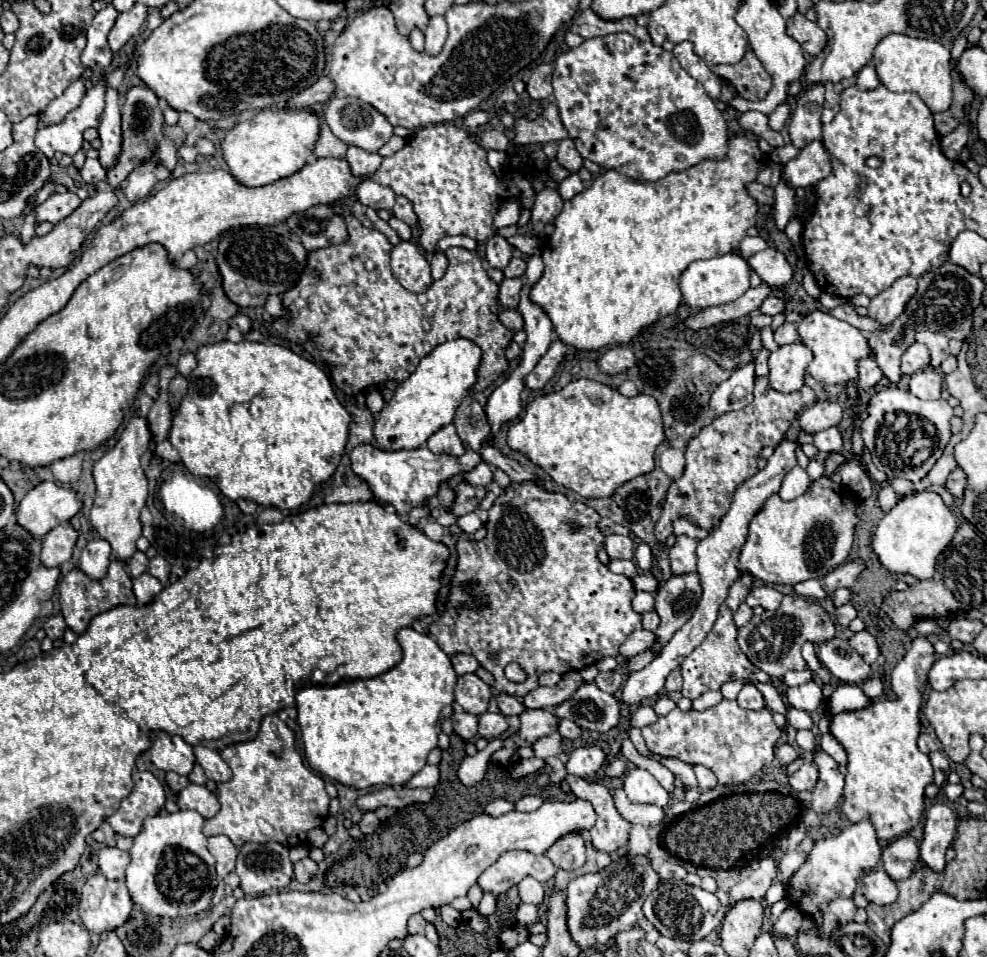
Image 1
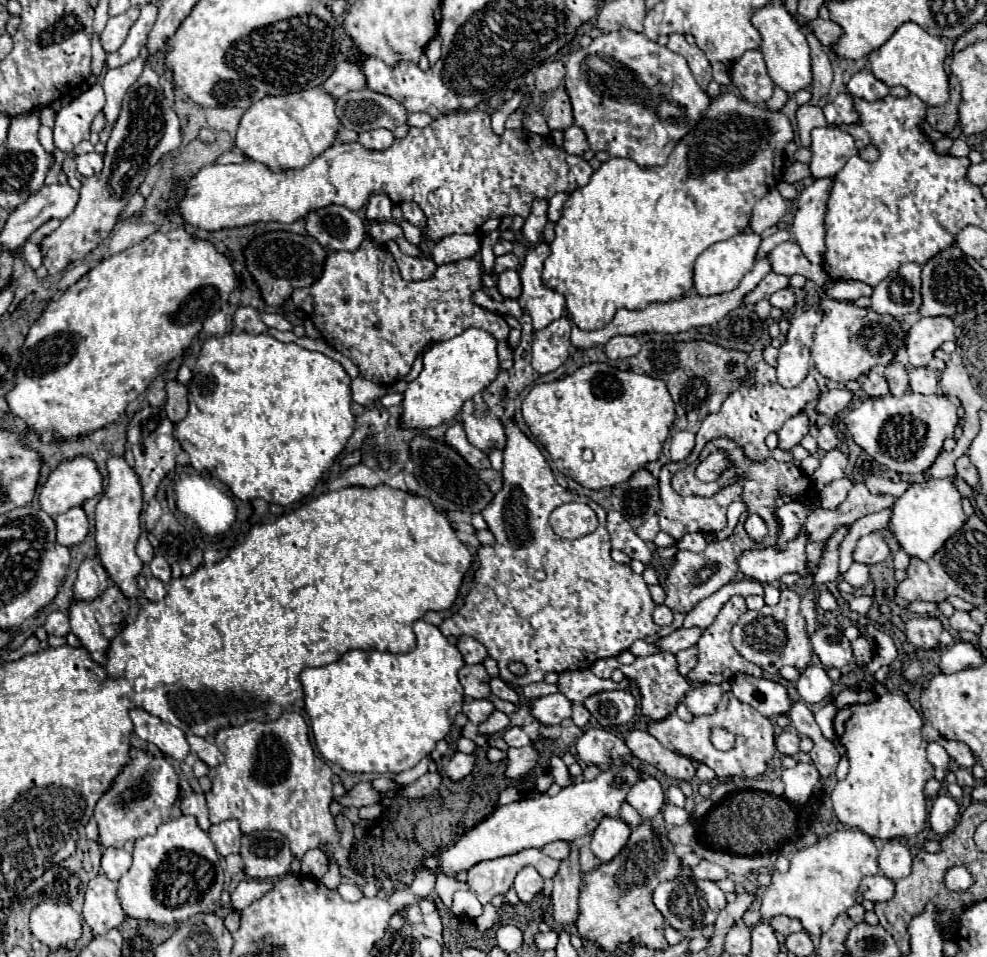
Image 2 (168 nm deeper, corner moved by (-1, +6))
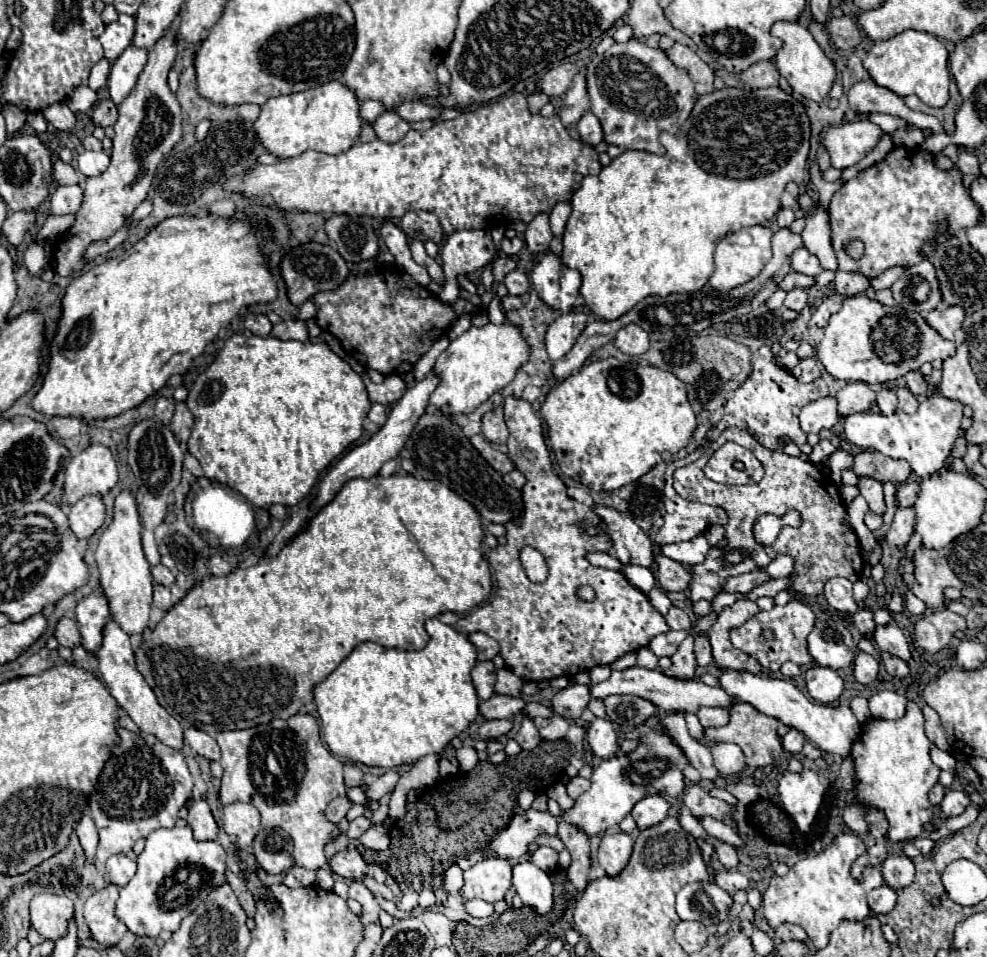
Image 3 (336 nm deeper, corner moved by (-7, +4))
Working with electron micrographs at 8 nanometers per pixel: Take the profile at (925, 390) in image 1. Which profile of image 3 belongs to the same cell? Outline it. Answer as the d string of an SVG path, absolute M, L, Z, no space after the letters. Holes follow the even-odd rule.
M909 372L905 376L907 380L907 386L909 390L915 394L915 396L923 396L929 392L929 384L927 384L927 378L921 374L921 372Z

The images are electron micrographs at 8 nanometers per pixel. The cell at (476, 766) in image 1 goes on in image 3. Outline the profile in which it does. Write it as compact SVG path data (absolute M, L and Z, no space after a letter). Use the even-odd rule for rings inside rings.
M529 718L523 720L523 724L521 724L521 728L519 728L517 736L515 736L515 742L517 742L523 750L533 750L533 748L541 742L541 736L539 736L537 726L535 726L533 720L529 720Z

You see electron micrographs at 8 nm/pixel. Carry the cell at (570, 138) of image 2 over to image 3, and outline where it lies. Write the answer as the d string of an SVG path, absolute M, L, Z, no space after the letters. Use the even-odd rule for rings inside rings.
M587 112L587 114L579 120L577 132L579 132L579 136L581 136L581 142L585 142L585 144L589 144L589 146L597 146L597 144L603 140L601 124L599 124L599 120L597 120L591 112Z

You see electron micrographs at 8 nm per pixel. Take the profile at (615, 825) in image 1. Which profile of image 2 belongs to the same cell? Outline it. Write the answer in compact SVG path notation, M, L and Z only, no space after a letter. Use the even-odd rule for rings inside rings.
M605 818L593 832L591 840L591 852L601 860L609 862L613 860L621 848L627 844L627 838L631 834L631 828L619 820L619 818Z

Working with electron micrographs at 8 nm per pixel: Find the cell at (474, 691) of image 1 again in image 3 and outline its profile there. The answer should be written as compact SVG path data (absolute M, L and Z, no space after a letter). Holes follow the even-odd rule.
M477 662L477 666L471 670L471 678L473 678L473 686L477 690L477 696L481 700L491 698L493 686L495 686L495 666L493 662Z

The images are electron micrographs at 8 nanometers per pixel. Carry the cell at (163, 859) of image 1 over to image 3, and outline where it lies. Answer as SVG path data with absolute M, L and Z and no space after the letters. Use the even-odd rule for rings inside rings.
M175 826L175 828L159 828L147 836L145 850L137 856L137 874L131 878L127 886L119 890L117 900L117 918L137 936L151 936L157 938L163 930L175 932L185 916L189 916L213 888L225 884L225 850L217 840L199 842L193 838L189 826Z

